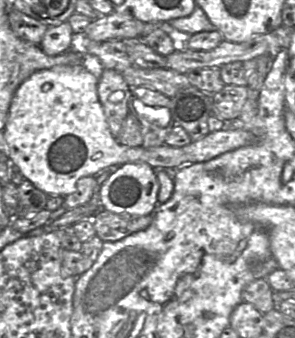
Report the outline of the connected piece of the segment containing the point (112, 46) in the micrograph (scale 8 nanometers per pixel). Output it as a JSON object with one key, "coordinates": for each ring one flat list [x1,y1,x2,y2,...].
{"coordinates":[[84,36,76,37,73,48,70,50,77,50,86,55,96,56,100,59,104,68,114,69,120,73,133,66,123,40,97,42]]}

